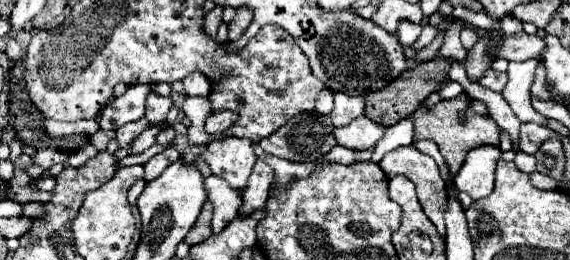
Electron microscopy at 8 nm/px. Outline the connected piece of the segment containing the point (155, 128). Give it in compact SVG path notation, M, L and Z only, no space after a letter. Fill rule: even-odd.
M163 121L163 123L159 123L159 125L149 125L135 141L133 141L133 153L135 155L139 155L139 153L143 153L145 149L149 149L153 143L155 143L155 137L157 137L157 133L161 133L163 129L167 129L169 127L169 123L167 121Z

